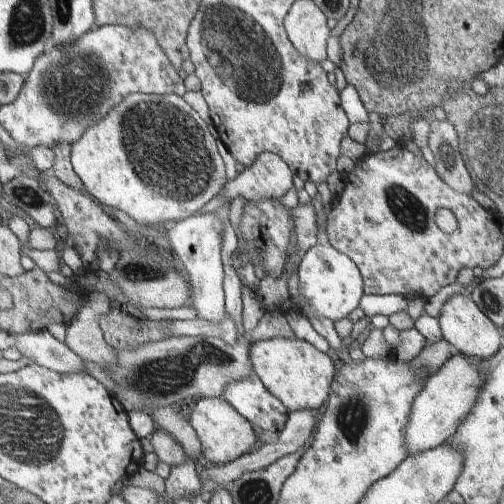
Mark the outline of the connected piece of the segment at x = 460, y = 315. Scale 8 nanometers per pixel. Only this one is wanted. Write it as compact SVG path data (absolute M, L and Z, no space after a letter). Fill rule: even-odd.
M453 293L443 302L436 319L438 319L442 338L452 347L453 352L487 359L492 354L495 354L503 344L499 328L492 319L473 302L470 296Z

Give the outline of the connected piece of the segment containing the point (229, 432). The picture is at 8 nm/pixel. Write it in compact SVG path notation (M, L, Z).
M202 397L198 400L189 418L200 436L202 450L207 465L225 464L236 461L240 456L253 450L257 442L257 434L253 424L245 416L241 416L232 404L221 397Z

